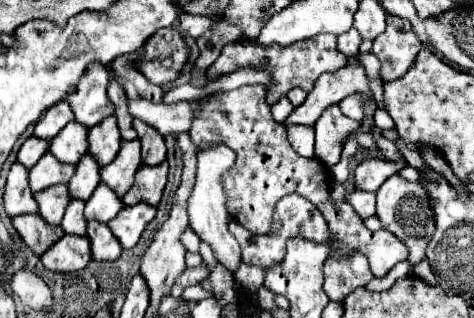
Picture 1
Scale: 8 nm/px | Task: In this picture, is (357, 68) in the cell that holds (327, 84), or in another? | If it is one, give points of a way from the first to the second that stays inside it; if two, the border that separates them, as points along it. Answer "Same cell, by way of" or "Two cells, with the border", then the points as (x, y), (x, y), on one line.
Same cell, by way of (325, 89)

